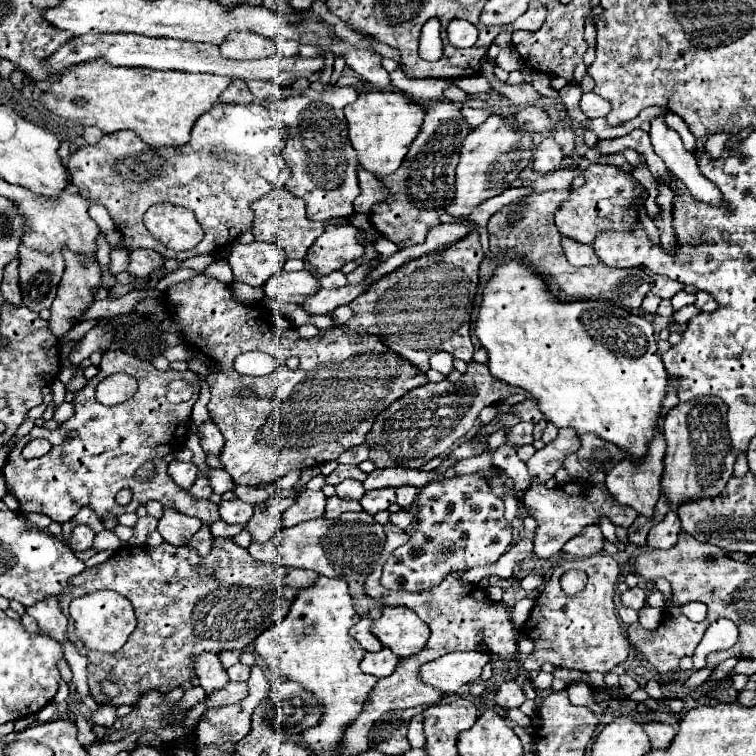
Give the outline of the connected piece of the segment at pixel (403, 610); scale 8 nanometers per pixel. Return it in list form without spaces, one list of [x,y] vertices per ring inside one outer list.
[[[385,606],[383,616],[373,622],[371,632],[399,658],[421,652],[429,640],[427,624],[407,606]]]

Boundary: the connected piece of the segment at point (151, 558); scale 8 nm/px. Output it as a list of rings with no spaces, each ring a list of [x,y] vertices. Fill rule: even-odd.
[[[213,538],[213,550],[209,556],[201,558],[195,550],[189,550],[187,546],[171,546],[163,542],[161,546],[123,546],[111,556],[107,562],[97,564],[93,568],[85,568],[79,576],[71,578],[71,592],[63,592],[61,596],[61,610],[65,616],[69,616],[69,602],[73,596],[97,592],[97,590],[113,590],[121,596],[125,596],[137,614],[137,628],[125,642],[121,650],[115,654],[101,654],[95,650],[89,650],[75,634],[69,636],[69,640],[75,644],[79,654],[89,658],[89,688],[91,696],[97,704],[135,704],[139,696],[151,688],[157,688],[161,692],[171,692],[173,688],[181,686],[183,682],[191,680],[195,676],[193,670],[193,656],[203,652],[219,654],[223,650],[243,650],[251,640],[255,640],[265,628],[273,626],[277,620],[287,616],[287,610],[291,606],[291,600],[295,598],[295,590],[289,586],[283,586],[283,576],[287,574],[285,566],[273,566],[259,562],[251,558],[251,554],[245,548],[239,548],[233,544],[231,538]],[[101,680],[113,680],[119,684],[121,694],[117,698],[107,698],[101,692],[99,682]]]

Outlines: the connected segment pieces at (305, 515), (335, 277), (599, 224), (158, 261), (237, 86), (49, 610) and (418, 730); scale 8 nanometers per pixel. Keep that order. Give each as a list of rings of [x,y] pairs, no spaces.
[[[307,488],[301,490],[301,494],[295,498],[295,504],[287,508],[287,512],[283,514],[283,528],[323,516],[325,502],[327,496],[321,490],[307,490]]]
[[[335,270],[335,272],[327,274],[327,276],[321,276],[319,282],[321,282],[321,286],[325,286],[325,288],[341,288],[341,286],[347,284],[345,274],[343,274],[341,270]]]
[[[591,164],[585,172],[585,184],[571,190],[571,196],[555,212],[555,224],[561,236],[579,240],[581,244],[593,244],[599,232],[631,232],[639,224],[641,198],[647,198],[647,190],[637,182],[629,170],[619,170],[617,166]]]
[[[137,248],[129,252],[129,266],[127,272],[139,278],[147,278],[153,268],[163,266],[163,256],[159,256],[155,250],[147,248]]]
[[[235,80],[229,84],[229,88],[221,94],[219,98],[221,102],[227,102],[227,104],[251,104],[255,100],[255,96],[249,92],[247,84],[241,82],[241,80]]]
[[[45,598],[43,602],[37,602],[35,606],[27,608],[27,614],[37,620],[41,634],[47,634],[47,636],[51,636],[57,642],[65,642],[67,640],[69,622],[63,616],[63,612],[59,610],[57,598]]]
[[[415,714],[409,724],[409,744],[413,748],[423,748],[425,744],[425,734],[423,734],[423,716]]]

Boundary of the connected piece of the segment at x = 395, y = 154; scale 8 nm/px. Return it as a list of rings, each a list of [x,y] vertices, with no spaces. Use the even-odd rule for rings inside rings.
[[[369,90],[367,94],[359,94],[353,104],[345,106],[345,118],[349,124],[349,140],[357,150],[359,164],[373,176],[389,176],[401,166],[411,142],[419,134],[425,110],[401,92]]]

